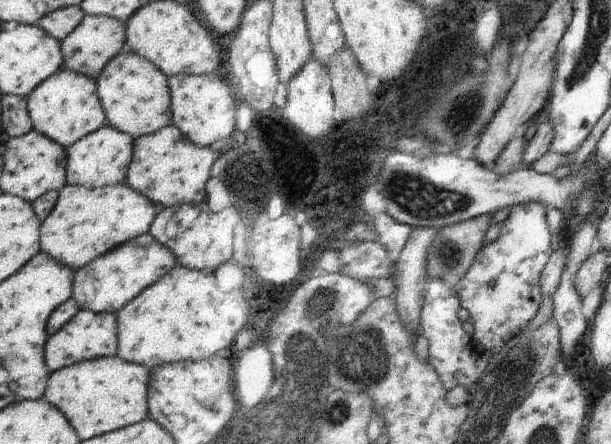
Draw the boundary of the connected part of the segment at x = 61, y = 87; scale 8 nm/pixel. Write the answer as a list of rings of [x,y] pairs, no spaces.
[[[71,68],[59,72],[43,81],[28,98],[28,111],[35,126],[34,130],[53,138],[67,150],[75,142],[97,132],[109,124],[98,94],[97,82]]]

